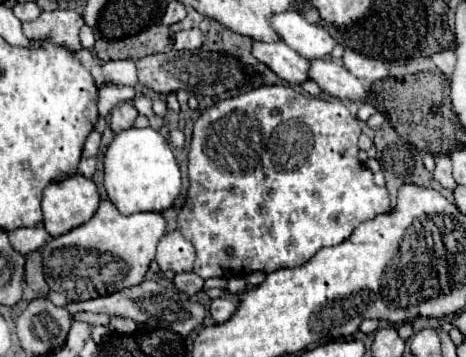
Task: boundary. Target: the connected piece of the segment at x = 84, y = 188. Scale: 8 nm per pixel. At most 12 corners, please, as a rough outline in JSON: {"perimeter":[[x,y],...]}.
{"perimeter":[[74,174],[42,196],[44,228],[60,236],[92,218],[96,184]]}

